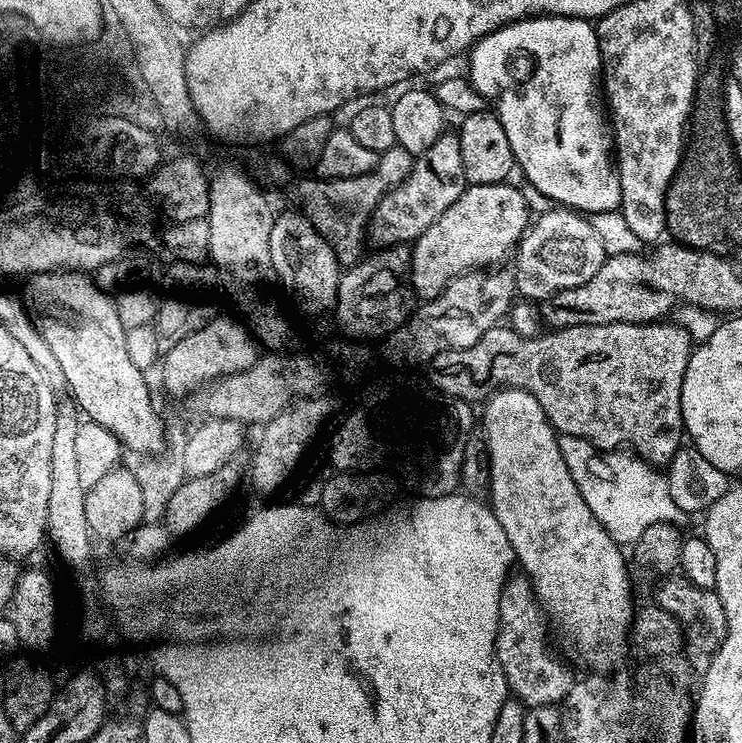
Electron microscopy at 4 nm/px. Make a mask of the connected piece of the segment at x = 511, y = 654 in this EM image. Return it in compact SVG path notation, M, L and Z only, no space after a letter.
M524 574L516 575L507 577L504 592L500 596L500 629L496 639L496 653L506 674L509 693L528 710L563 705L572 689L574 675L556 657L556 652L548 641L550 620L536 601L536 591L533 590L531 581Z

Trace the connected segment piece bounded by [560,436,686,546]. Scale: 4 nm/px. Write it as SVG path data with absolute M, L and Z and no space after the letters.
M560 436L560 448L568 448L568 456L572 456L570 474L576 472L575 480L580 480L578 490L582 494L582 498L586 498L586 506L590 506L594 518L598 518L598 522L602 522L602 526L616 539L617 544L621 546L635 545L636 540L642 538L642 534L646 534L646 530L650 526L660 522L679 525L680 519L686 516L685 510L679 509L670 496L665 473L657 470L648 461L641 460L631 451L617 450L603 453L590 442L573 436Z

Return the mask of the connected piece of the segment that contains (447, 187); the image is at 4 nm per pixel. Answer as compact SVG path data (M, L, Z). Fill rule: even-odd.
M459 135L440 136L438 142L434 142L434 146L430 146L430 150L415 157L412 173L401 184L384 193L384 197L378 202L378 206L372 211L371 218L368 219L367 239L371 243L373 240L377 249L394 248L397 244L411 245L423 232L430 230L430 226L434 226L434 222L438 222L438 218L442 218L442 214L446 214L446 210L450 210L450 206L454 206L454 202L458 202L458 198L464 193L467 184L468 179L462 166L462 146Z

